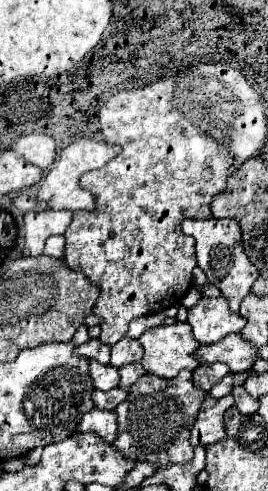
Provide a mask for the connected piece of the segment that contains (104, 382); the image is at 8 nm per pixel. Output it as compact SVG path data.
M90 362L90 374L92 374L94 388L102 390L102 392L108 392L108 390L116 388L118 380L120 380L116 368L104 366L104 364L98 364L98 362Z

